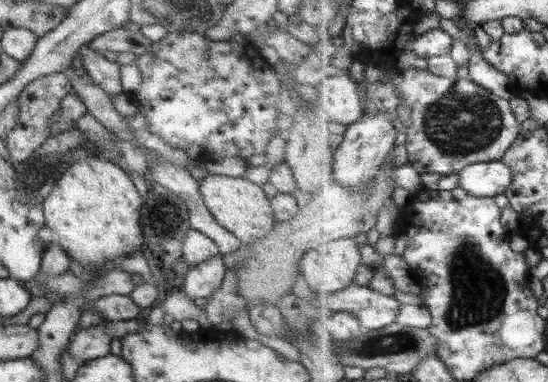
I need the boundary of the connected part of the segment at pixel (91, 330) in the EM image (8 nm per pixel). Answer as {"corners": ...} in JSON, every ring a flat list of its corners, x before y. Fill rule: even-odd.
{"corners":[[92,325,78,330,73,338,74,340,69,343,70,355,80,363,112,353,110,345,114,337,106,331,103,325]]}

